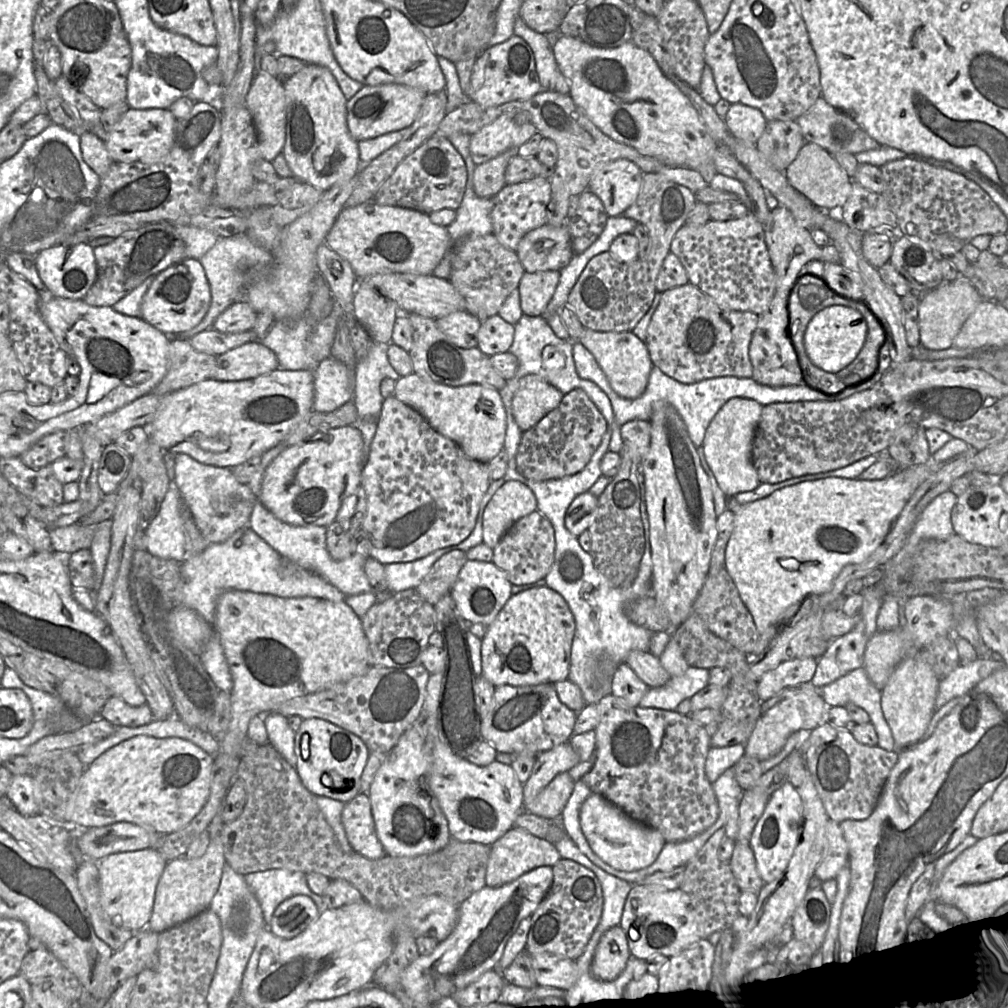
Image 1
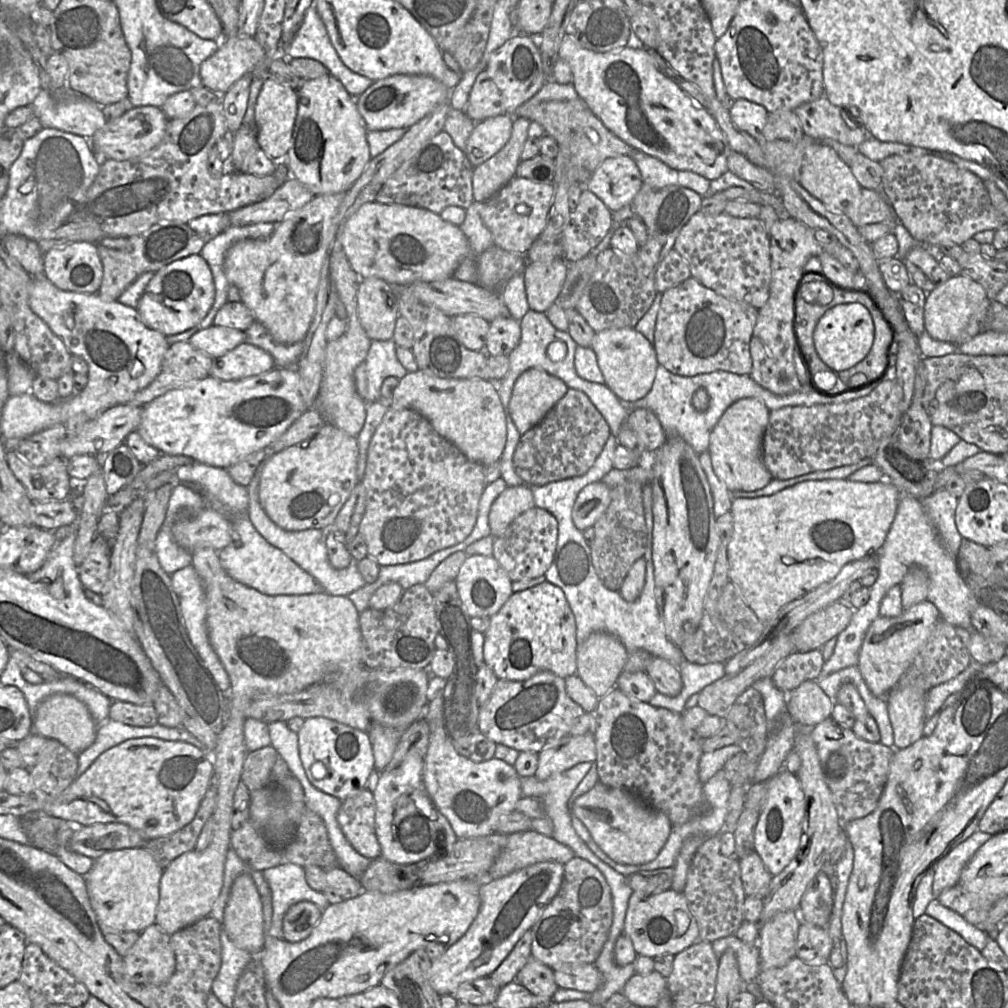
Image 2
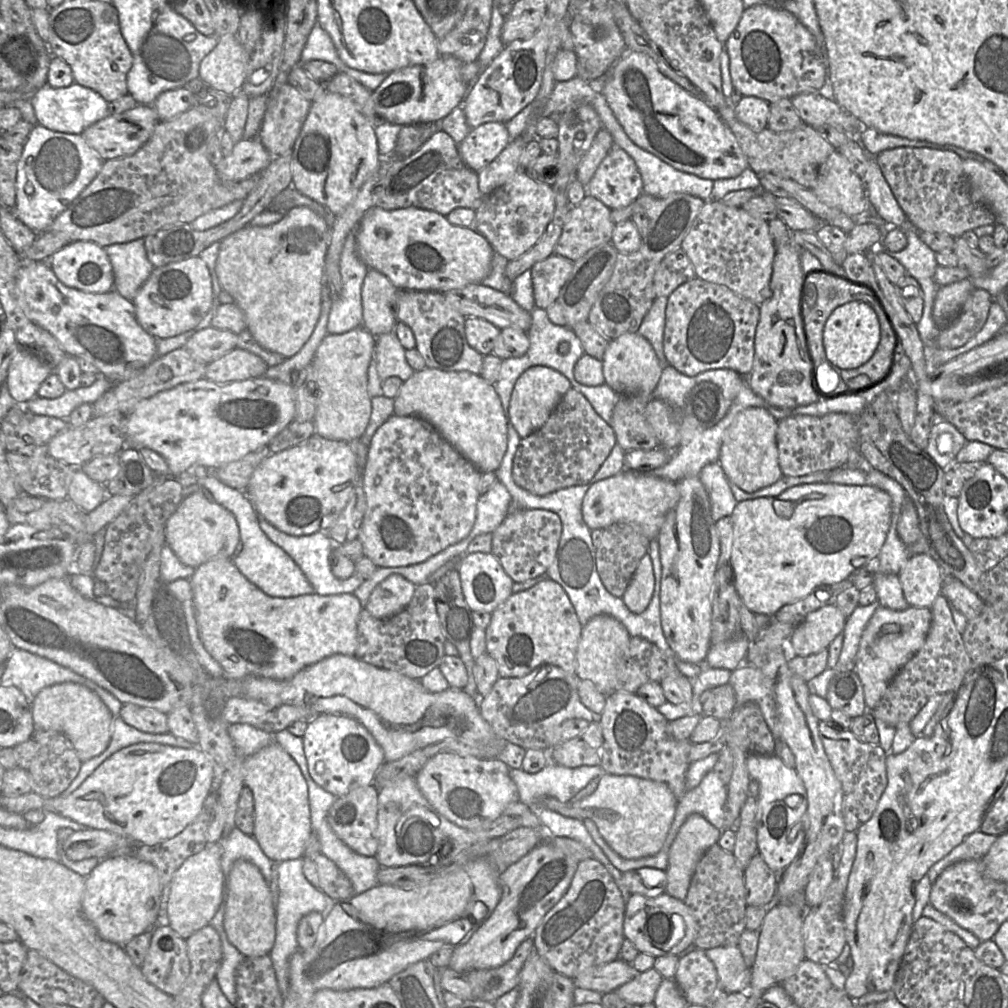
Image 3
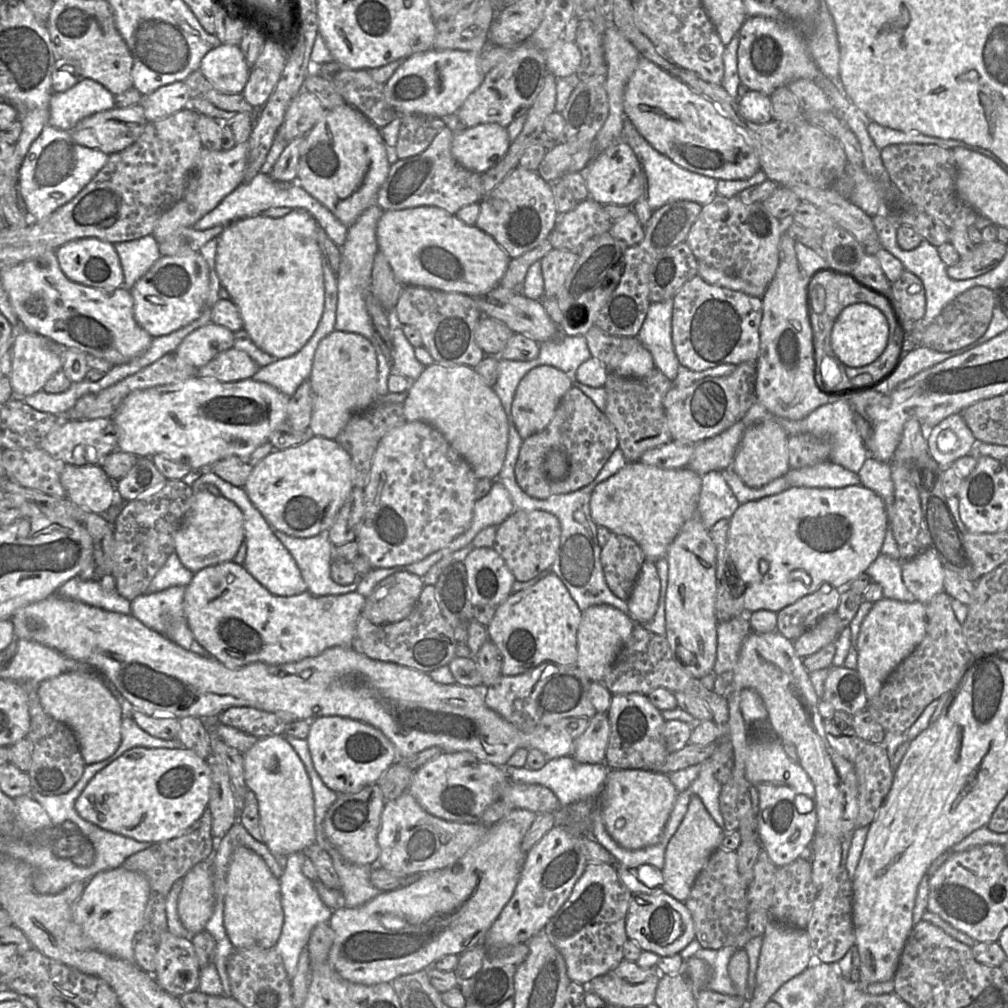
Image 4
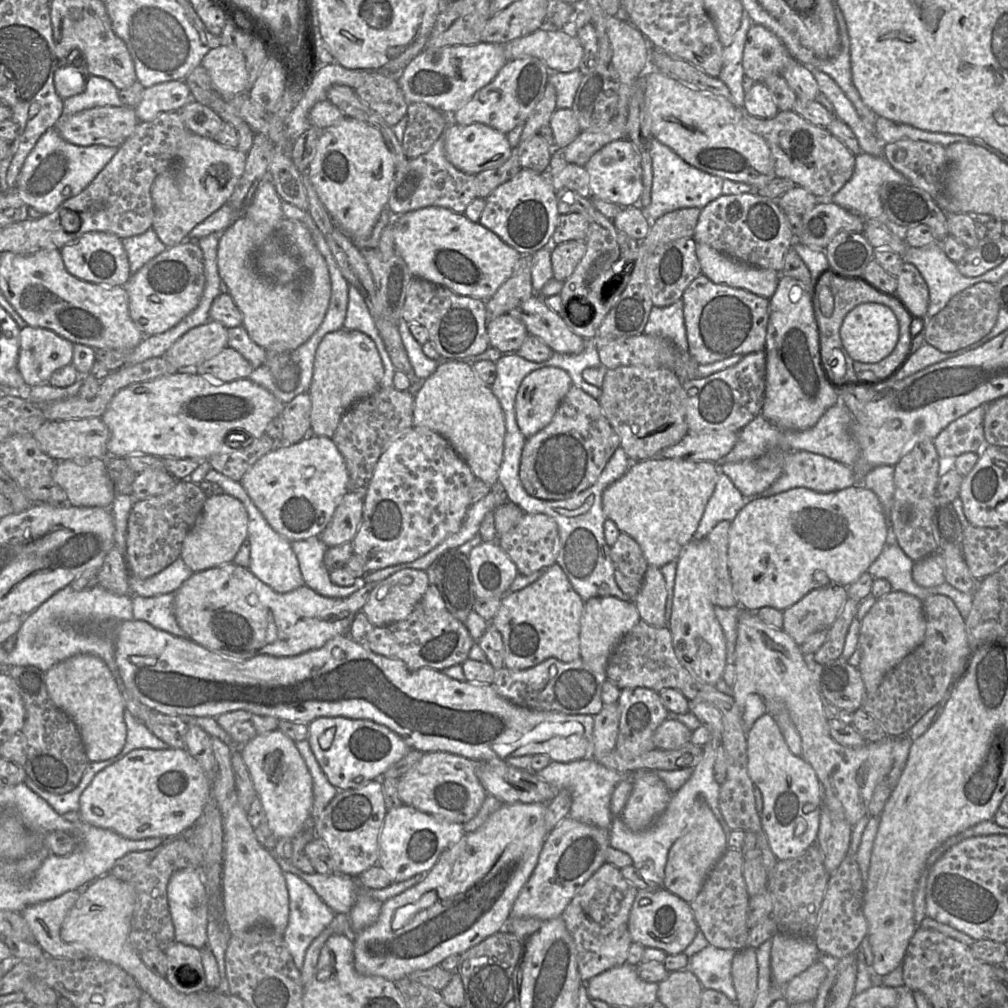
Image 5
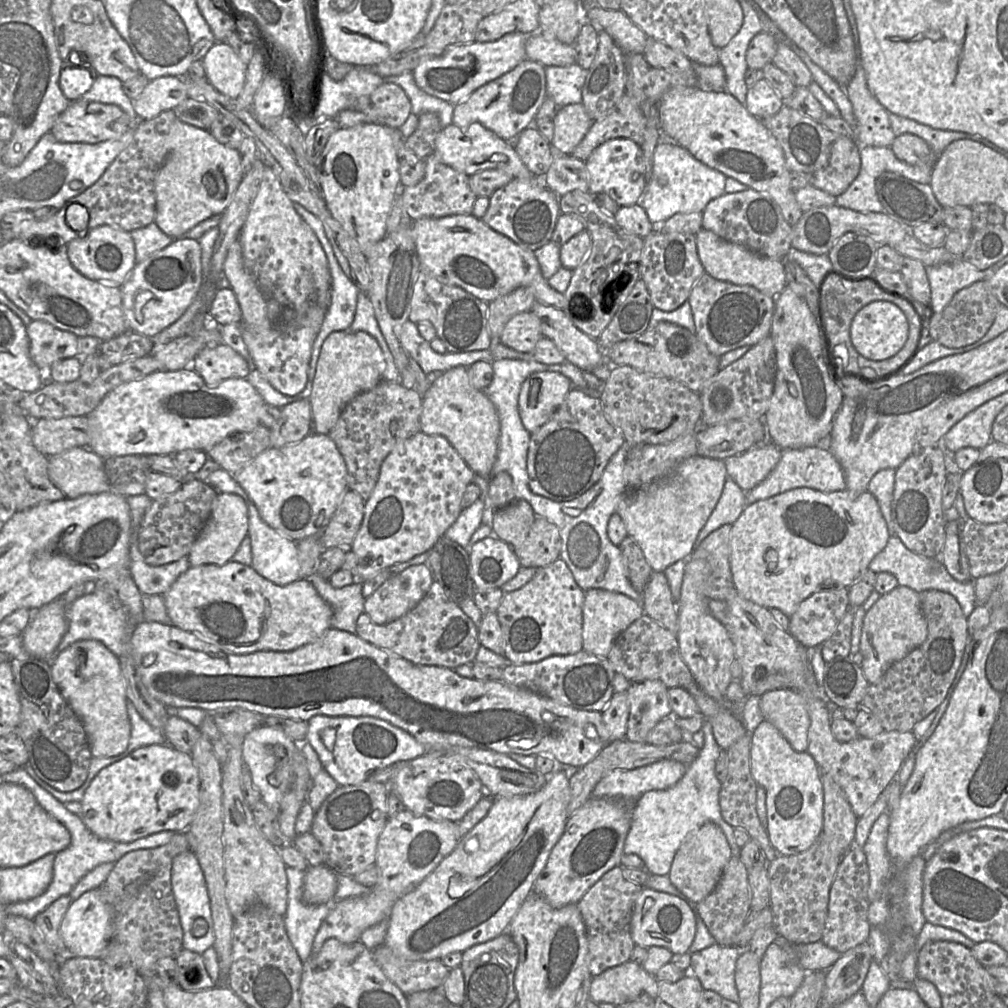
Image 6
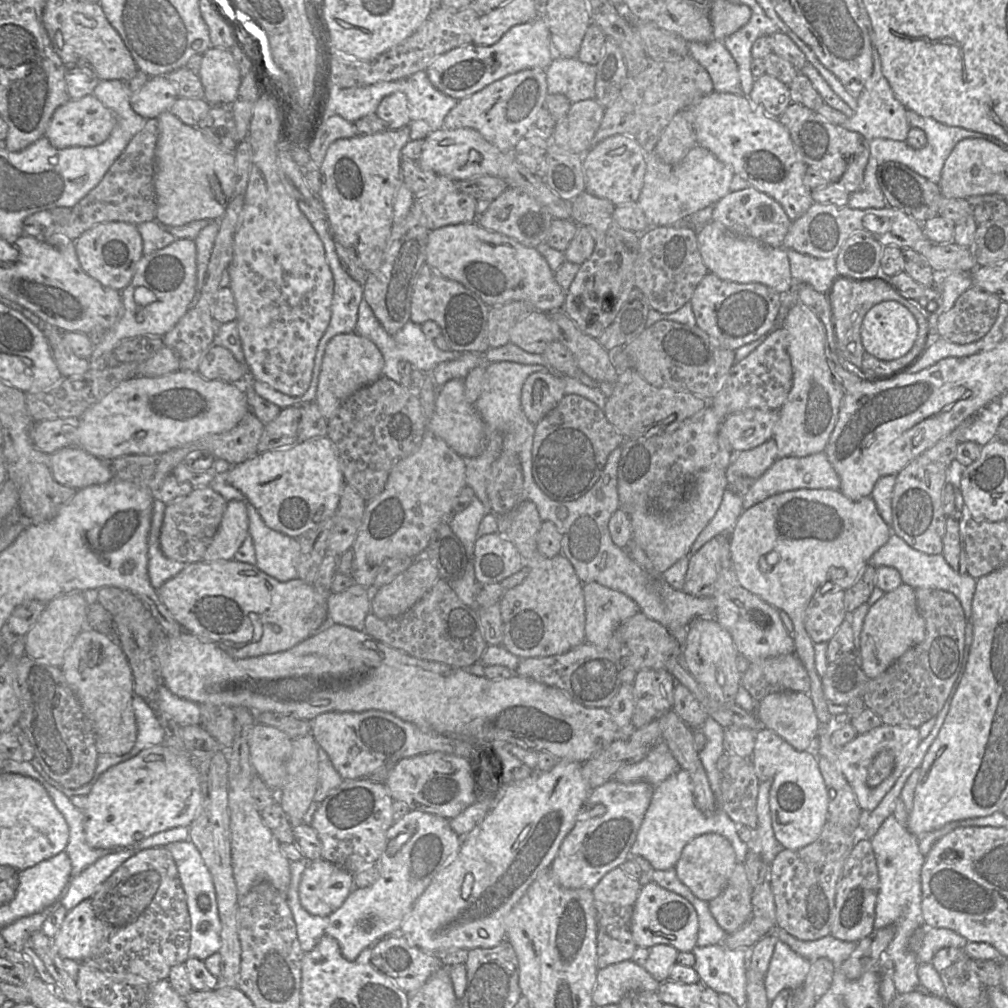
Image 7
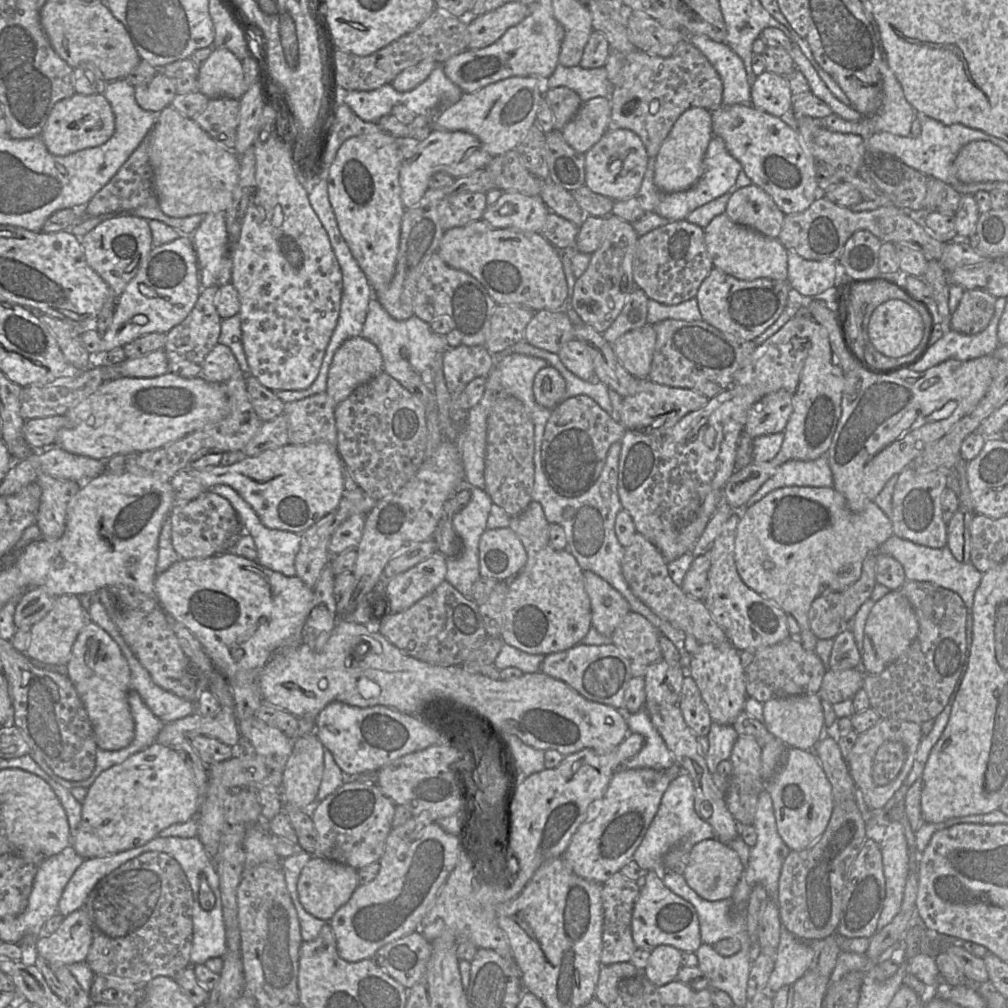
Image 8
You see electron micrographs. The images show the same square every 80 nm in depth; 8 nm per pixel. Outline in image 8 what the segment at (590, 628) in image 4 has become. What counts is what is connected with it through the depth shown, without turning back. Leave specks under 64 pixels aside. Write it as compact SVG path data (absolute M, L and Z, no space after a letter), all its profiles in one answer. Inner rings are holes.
M583 571L584 588L590 598L591 624L599 633L611 637L631 611L623 595L592 571Z

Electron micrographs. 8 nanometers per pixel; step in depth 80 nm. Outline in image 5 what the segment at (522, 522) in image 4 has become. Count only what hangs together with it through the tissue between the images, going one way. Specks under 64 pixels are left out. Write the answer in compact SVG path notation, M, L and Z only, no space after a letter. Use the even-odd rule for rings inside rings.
M525 513L507 533L498 536L497 543L515 563L519 574L531 575L556 563L560 551L559 530L556 521L546 514Z

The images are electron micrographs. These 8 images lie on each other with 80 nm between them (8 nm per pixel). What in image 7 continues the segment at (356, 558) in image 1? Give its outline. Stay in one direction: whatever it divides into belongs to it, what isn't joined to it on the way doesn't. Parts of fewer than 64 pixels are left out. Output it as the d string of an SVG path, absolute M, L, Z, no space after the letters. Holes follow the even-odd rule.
M353 584L346 590L331 593L327 598L327 614L331 623L364 631L365 618L371 613L370 602L373 591Z

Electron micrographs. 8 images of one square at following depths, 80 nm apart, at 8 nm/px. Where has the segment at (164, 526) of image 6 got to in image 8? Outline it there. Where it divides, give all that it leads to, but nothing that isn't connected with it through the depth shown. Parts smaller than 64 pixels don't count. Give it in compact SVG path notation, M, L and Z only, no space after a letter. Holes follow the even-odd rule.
M211 489L204 490L188 502L177 502L169 518L172 525L172 545L182 559L207 558L227 552L241 532L237 512L231 503Z

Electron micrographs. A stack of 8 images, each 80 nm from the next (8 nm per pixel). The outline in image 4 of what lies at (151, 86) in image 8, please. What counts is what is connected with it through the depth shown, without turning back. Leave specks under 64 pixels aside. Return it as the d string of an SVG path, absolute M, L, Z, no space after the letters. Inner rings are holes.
M177 81L144 96L140 104L144 109L147 122L156 121L188 107L189 89L185 81Z

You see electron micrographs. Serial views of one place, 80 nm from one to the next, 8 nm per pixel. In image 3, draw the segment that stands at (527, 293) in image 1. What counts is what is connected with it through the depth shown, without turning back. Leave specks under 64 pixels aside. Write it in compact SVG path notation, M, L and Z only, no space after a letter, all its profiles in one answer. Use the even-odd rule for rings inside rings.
M553 253L530 269L535 306L547 309L557 301L573 269L574 261Z

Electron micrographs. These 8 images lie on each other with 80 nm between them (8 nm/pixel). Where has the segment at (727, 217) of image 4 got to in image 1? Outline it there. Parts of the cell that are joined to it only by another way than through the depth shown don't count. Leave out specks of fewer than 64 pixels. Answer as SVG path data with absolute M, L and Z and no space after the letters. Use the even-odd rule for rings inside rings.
M749 213L732 220L708 220L701 225L683 225L675 233L670 252L681 261L689 283L708 294L724 309L761 315L775 292L776 279L763 225Z

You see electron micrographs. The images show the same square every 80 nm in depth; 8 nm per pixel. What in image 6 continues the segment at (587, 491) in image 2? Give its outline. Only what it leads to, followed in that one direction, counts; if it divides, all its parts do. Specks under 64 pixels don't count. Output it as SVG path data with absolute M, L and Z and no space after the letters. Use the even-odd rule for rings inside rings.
M692 456L683 460L666 477L658 479L641 489L624 493L618 503L618 513L627 530L641 548L649 566L654 572L664 572L679 560L686 560L695 549L696 538L714 510L727 479L724 460Z

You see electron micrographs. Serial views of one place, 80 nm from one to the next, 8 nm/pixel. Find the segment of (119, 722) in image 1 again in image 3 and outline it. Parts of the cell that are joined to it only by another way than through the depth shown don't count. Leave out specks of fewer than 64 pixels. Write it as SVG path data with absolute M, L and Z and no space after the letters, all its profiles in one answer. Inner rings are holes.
M123 704L118 717L142 732L151 734L169 732L167 714L156 709L144 708L135 704Z

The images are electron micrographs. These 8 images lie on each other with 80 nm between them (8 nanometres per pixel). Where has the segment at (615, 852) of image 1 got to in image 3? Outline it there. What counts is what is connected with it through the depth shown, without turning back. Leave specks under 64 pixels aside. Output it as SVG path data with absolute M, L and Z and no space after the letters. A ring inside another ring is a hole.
M603 773L596 790L583 799L563 803L554 797L545 797L542 804L567 817L592 820L614 852L625 859L639 859L655 855L662 848L674 820L677 799L664 782Z

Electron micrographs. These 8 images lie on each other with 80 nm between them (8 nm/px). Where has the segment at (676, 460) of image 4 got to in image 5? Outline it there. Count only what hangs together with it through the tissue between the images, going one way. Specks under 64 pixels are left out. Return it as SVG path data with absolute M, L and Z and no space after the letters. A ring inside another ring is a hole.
M729 431L687 434L677 444L660 451L658 457L717 463L731 451L737 437L738 432Z

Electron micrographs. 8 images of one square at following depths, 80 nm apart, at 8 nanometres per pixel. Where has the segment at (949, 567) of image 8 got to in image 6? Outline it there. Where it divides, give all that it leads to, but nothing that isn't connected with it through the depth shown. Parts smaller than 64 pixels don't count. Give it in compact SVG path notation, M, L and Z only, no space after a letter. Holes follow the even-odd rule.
M896 535L889 537L886 546L872 559L868 569L876 574L889 572L896 577L898 585L909 587L918 593L925 590L939 590L950 593L957 599L967 618L976 606L975 579L967 582L957 581L948 573L939 557L925 557L910 551Z

